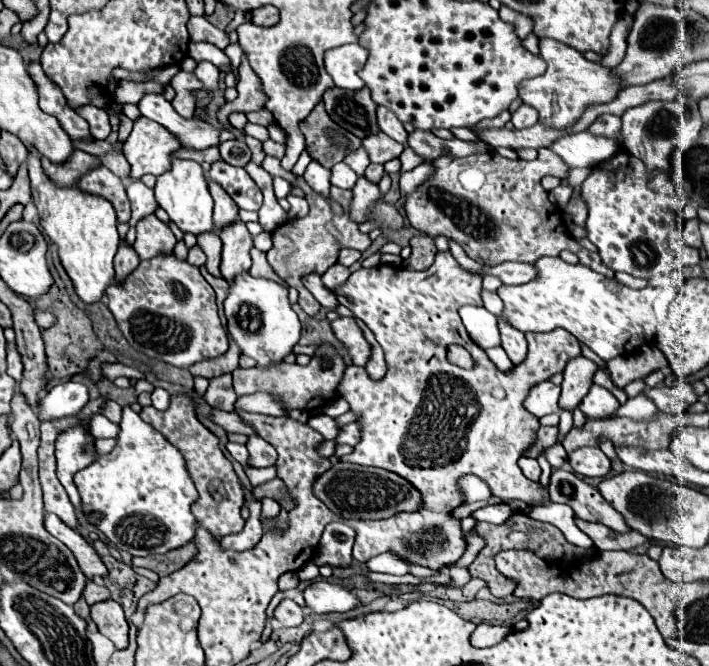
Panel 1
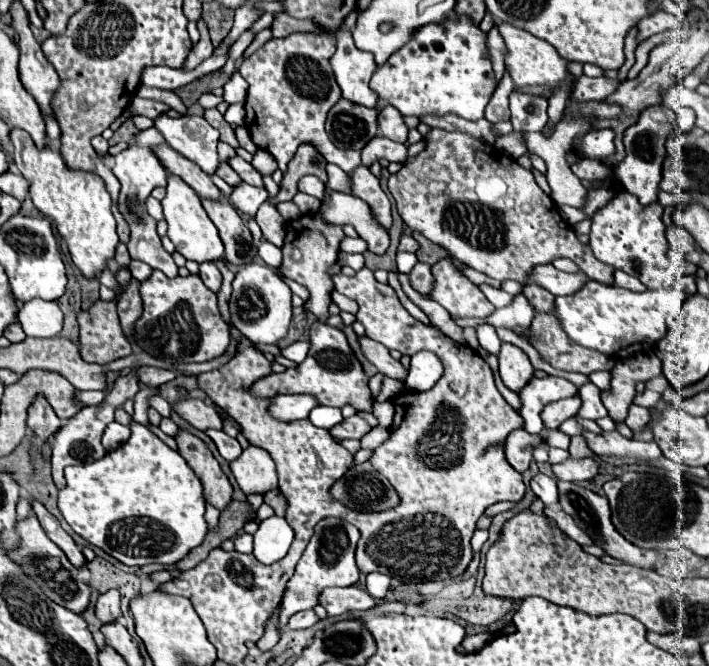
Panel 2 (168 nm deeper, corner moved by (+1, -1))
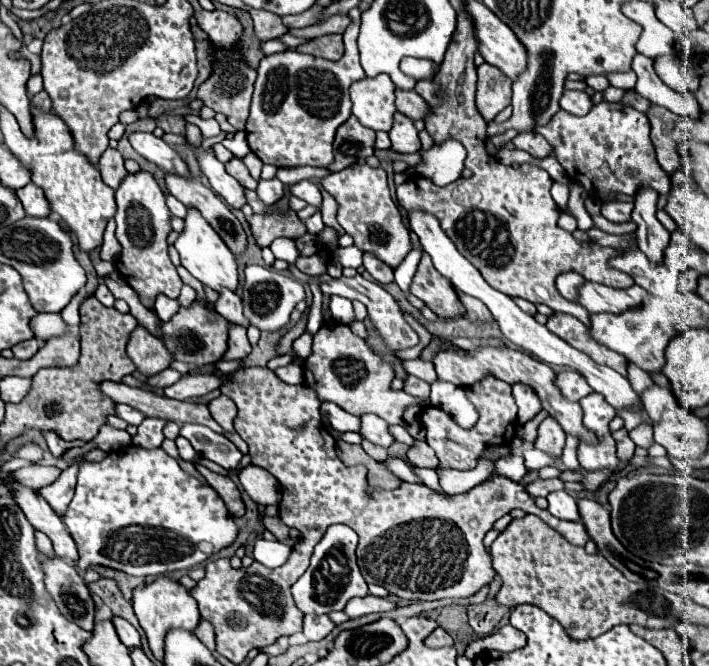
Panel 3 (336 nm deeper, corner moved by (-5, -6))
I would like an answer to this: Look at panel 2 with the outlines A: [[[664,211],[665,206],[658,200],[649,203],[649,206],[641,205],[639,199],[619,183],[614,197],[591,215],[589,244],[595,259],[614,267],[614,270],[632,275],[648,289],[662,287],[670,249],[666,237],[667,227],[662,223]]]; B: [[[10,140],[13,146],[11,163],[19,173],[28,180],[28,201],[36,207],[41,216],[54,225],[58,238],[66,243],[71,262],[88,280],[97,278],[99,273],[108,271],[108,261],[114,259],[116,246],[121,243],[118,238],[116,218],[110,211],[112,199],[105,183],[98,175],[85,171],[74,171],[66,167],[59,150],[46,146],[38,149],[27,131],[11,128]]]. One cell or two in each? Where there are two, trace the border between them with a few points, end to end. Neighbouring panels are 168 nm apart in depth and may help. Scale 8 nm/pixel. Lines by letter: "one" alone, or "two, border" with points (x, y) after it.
A: one
B: one

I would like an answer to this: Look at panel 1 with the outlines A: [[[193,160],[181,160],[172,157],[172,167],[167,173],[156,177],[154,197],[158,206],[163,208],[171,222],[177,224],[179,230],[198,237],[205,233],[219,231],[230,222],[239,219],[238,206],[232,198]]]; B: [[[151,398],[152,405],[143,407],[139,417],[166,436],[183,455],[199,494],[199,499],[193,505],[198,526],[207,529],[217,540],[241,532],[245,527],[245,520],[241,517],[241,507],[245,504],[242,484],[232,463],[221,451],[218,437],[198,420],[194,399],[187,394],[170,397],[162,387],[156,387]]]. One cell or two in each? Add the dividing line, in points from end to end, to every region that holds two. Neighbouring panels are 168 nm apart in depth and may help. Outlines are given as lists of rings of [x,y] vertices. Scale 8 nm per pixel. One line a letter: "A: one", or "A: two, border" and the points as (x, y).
A: two, border (205, 174), (207, 189), (213, 204), (211, 216), (214, 230)
B: two, border (170, 397), (169, 405), (166, 409), (159, 410), (151, 405)

